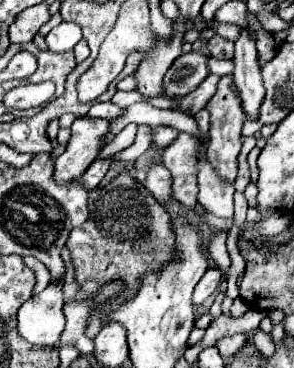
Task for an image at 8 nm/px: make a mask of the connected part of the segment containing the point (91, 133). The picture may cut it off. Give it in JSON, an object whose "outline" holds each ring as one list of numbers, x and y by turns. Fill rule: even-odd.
{"outline":[[78,118,72,124,72,136,64,150,54,160,54,182,68,184,84,174,84,170,96,160,102,144,102,134,108,132,108,120]]}

